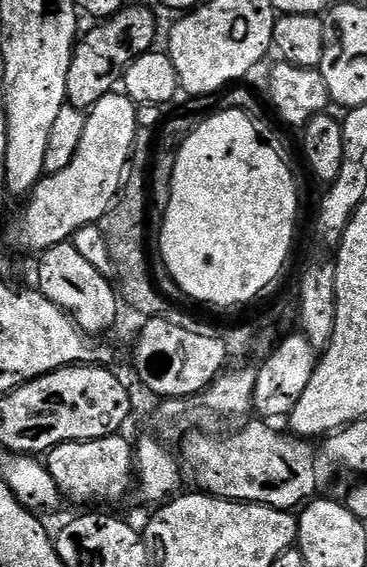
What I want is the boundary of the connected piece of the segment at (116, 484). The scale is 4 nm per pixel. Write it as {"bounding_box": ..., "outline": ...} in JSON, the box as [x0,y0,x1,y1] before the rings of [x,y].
{"bounding_box":[45,434,136,500],"outline":[[[115,434],[105,436],[99,440],[73,440],[67,444],[57,444],[45,453],[46,469],[52,474],[56,486],[61,490],[63,497],[74,500],[118,500],[125,494],[136,480],[134,466],[134,448],[125,440],[125,435]]]}

